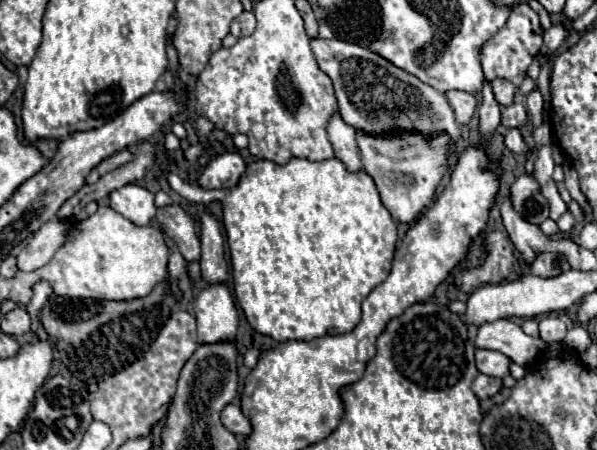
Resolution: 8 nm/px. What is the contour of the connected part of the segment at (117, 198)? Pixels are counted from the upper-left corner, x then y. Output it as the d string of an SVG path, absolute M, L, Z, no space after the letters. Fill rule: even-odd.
M127 184L115 192L111 192L111 208L131 220L137 226L147 226L149 220L155 216L157 208L153 204L153 192L143 186Z

